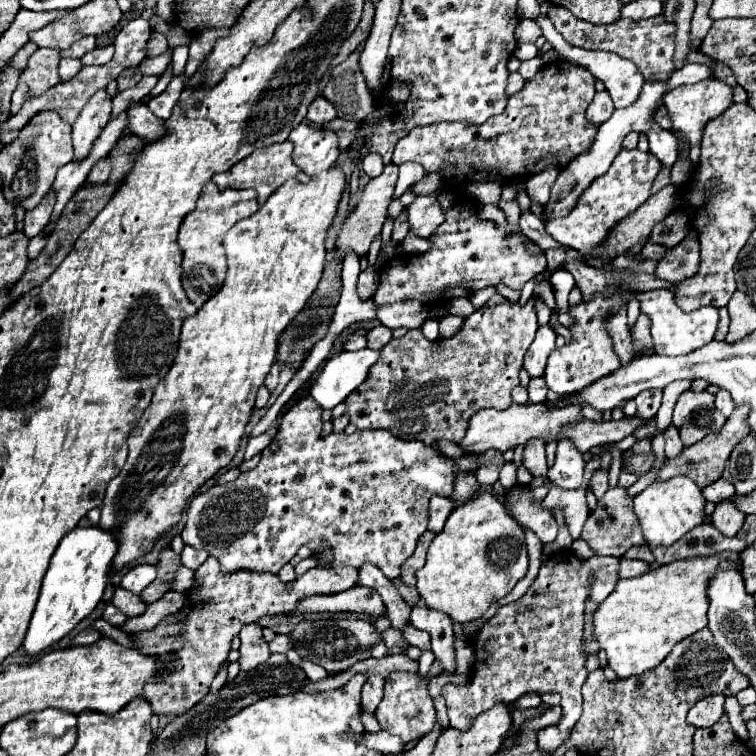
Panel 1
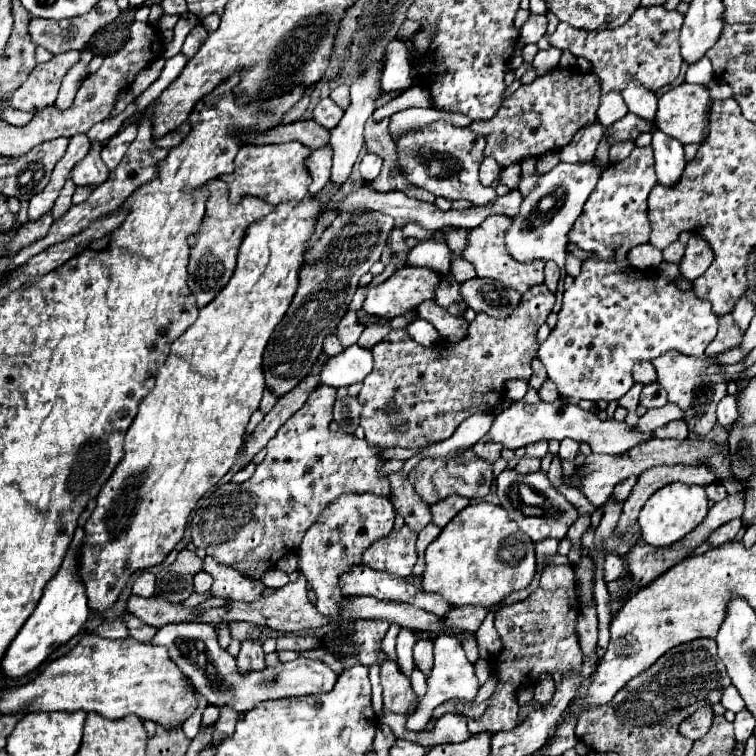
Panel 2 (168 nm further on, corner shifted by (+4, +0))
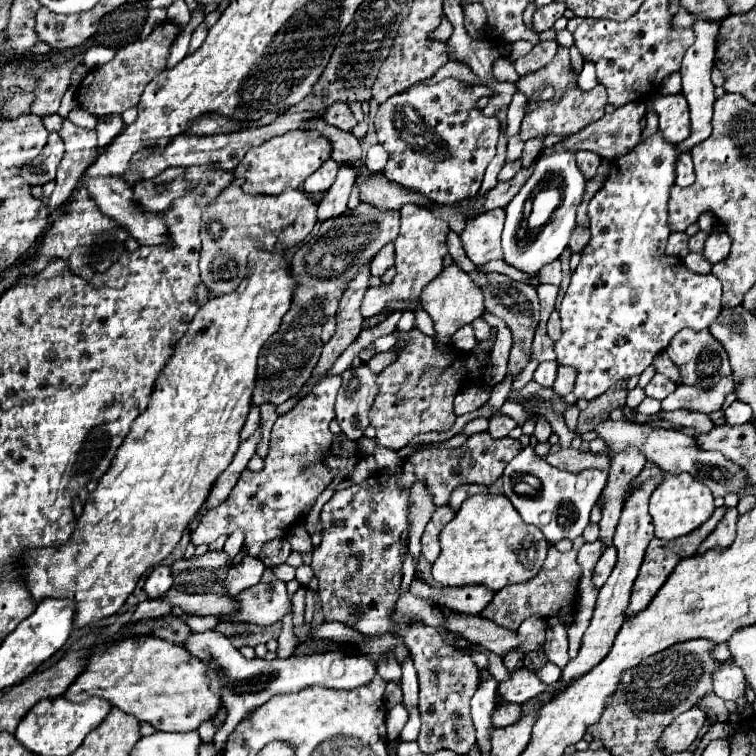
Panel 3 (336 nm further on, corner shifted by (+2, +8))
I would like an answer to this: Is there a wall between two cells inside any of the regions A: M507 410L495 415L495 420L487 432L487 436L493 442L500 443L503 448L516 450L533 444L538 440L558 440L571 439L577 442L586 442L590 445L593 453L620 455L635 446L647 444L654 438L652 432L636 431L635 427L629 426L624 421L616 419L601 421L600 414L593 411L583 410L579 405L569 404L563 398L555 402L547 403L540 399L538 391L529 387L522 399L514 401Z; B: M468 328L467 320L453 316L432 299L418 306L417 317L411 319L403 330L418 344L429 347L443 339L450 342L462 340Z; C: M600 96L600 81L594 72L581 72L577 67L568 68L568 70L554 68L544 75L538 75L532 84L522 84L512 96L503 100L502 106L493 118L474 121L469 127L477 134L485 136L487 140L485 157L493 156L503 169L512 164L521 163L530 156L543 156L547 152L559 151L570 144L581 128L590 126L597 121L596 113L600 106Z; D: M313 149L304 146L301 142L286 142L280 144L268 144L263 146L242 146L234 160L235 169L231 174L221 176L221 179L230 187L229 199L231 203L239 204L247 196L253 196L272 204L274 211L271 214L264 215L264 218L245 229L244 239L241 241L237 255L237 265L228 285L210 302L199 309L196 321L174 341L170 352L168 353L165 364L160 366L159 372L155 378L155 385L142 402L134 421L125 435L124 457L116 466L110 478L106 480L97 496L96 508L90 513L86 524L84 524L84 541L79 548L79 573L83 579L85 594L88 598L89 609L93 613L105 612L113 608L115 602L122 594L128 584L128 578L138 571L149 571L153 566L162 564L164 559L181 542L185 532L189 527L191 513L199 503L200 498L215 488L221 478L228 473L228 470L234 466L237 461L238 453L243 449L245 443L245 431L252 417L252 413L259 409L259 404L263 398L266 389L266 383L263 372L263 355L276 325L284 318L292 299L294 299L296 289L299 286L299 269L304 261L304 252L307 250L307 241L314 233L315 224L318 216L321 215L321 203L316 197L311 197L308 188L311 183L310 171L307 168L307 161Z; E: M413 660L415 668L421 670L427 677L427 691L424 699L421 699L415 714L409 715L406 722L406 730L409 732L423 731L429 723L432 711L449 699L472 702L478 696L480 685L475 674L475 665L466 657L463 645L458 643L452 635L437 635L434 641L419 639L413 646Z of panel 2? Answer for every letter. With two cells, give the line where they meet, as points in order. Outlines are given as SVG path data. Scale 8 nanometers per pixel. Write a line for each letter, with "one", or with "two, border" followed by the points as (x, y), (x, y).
A: one
B: two, border (417, 317), (426, 319), (437, 331), (440, 339)
C: one
D: two, border (308, 195), (296, 202), (282, 201), (274, 205)
E: two, border (433, 641), (432, 666), (428, 676)

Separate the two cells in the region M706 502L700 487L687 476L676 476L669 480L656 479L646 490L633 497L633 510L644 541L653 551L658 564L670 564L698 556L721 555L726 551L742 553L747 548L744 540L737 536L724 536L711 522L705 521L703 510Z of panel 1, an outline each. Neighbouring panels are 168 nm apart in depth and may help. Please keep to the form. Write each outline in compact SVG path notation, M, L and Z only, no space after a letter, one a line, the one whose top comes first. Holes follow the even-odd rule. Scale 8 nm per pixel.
M676 476L669 480L656 479L646 490L633 497L633 510L644 535L646 545L654 547L671 547L677 540L683 539L693 528L705 521L704 505L707 500L700 487L687 476Z
M704 521L699 527L677 540L671 547L659 546L652 549L658 564L670 564L698 556L721 555L726 551L742 553L747 548L746 542L737 536L728 537L721 534L711 522Z

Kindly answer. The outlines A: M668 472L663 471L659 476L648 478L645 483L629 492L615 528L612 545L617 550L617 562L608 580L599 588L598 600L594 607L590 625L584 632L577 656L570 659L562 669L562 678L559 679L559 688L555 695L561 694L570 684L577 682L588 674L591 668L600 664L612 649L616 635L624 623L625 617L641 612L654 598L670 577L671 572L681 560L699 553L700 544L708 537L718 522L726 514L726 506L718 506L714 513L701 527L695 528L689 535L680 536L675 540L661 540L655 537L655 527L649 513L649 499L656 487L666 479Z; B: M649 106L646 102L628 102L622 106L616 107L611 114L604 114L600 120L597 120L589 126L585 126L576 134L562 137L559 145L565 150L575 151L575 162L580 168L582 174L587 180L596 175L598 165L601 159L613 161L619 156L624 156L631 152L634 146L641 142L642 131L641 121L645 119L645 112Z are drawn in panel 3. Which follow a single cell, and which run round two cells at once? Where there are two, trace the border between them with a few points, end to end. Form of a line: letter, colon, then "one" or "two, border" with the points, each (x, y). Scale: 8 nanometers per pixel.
A: two, border (655, 537), (647, 544), (637, 575), (633, 580), (629, 601), (625, 609), (627, 615)
B: two, border (575, 151), (577, 149), (594, 151), (601, 158)

